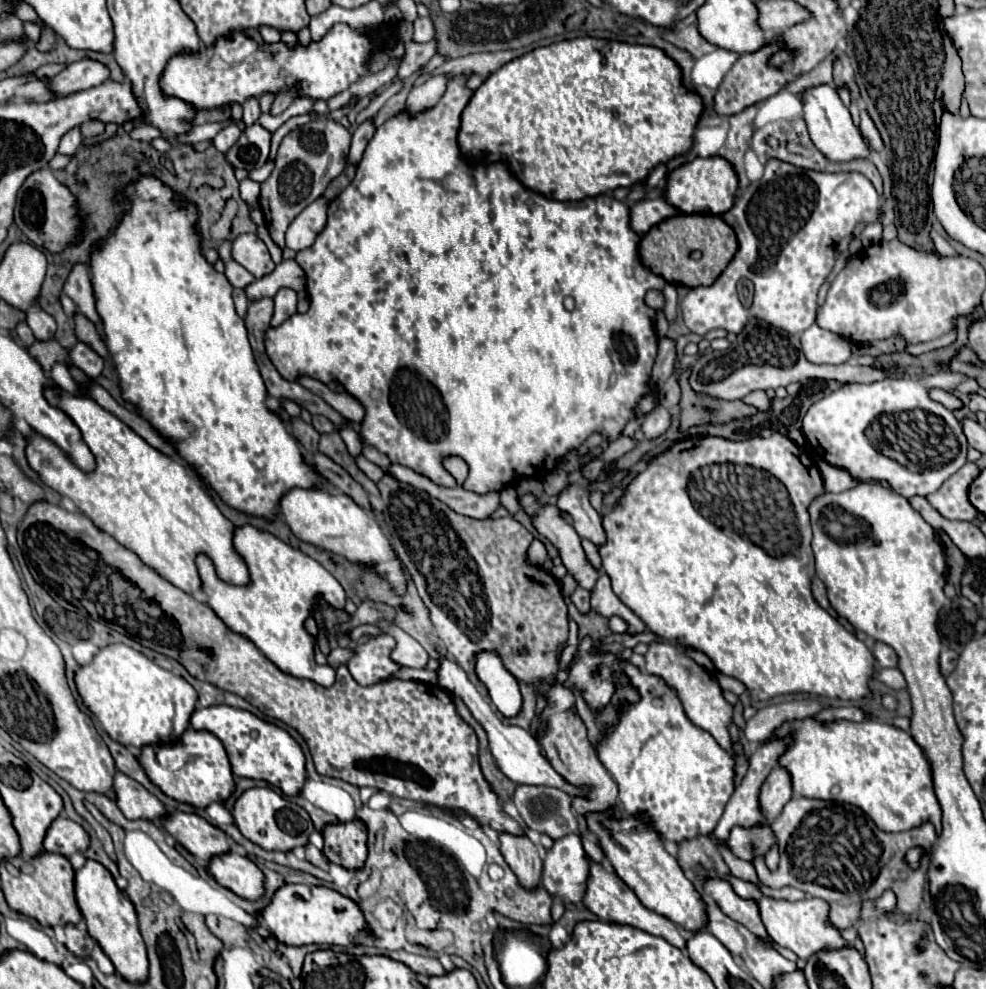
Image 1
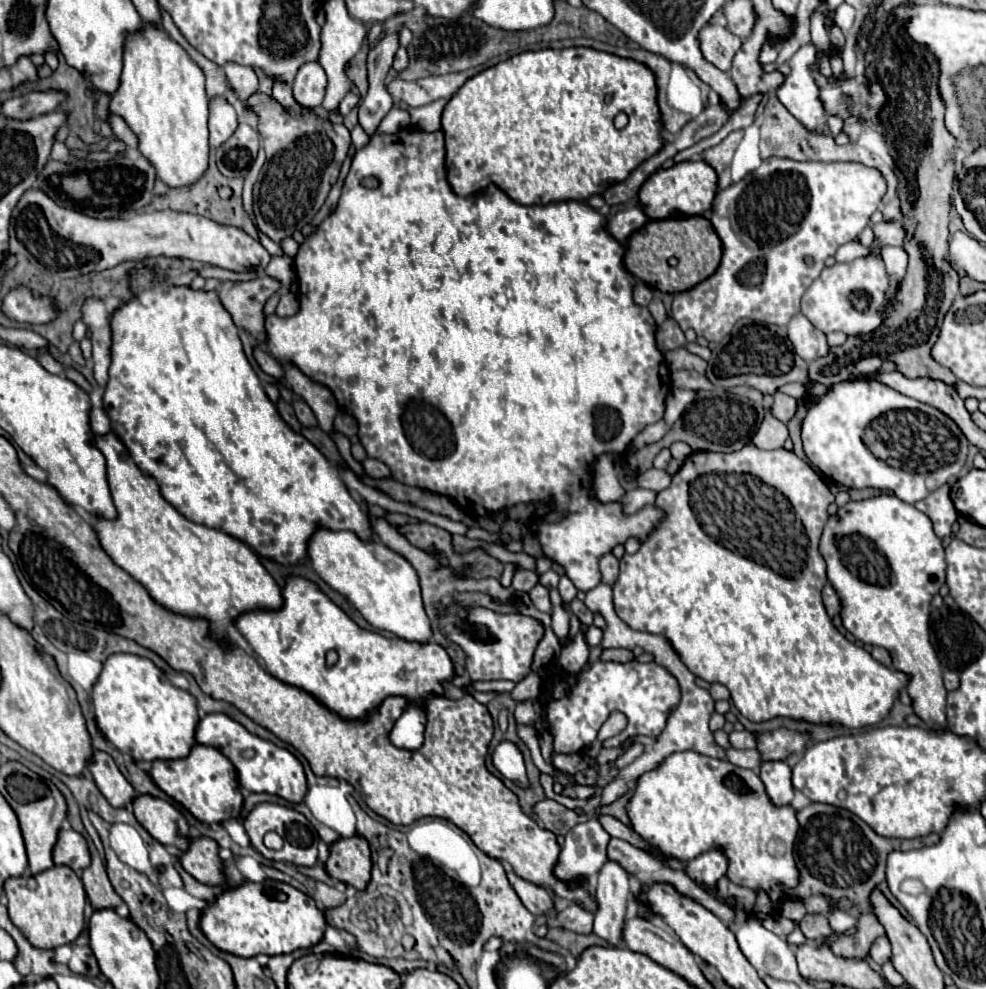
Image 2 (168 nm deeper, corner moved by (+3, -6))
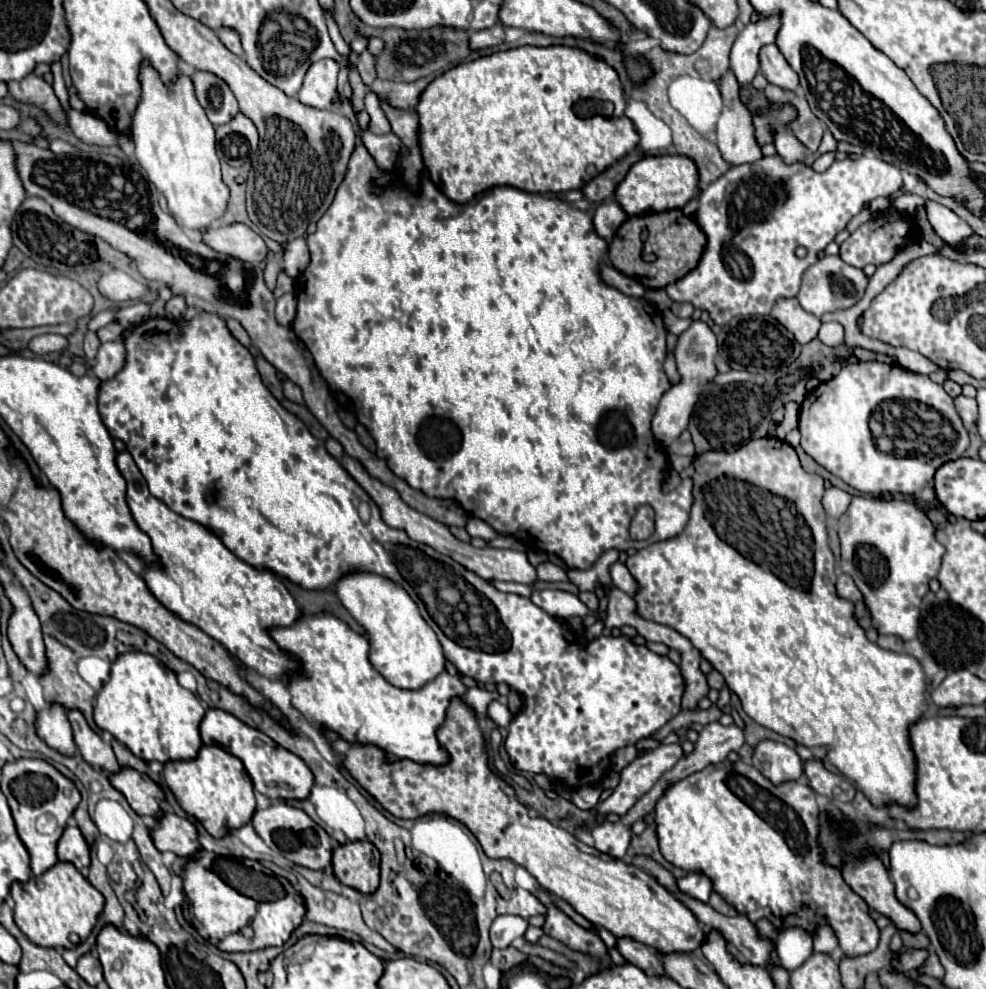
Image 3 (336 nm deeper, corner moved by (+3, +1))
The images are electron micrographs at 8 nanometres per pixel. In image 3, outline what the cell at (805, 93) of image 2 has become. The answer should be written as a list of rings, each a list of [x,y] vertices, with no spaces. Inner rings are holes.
[[[766,44],[758,52],[760,70],[764,72],[770,84],[776,84],[784,90],[798,90],[798,74],[790,68],[790,64],[782,58],[780,50],[774,44]]]

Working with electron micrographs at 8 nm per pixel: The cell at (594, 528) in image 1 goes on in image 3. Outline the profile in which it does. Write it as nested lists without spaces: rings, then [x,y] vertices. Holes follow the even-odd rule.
[[[616,562],[610,568],[610,574],[612,574],[612,582],[616,584],[616,588],[620,588],[622,592],[626,592],[628,596],[636,596],[638,594],[640,586],[638,586],[638,582],[634,580],[634,576],[630,574],[630,570],[624,564]]]

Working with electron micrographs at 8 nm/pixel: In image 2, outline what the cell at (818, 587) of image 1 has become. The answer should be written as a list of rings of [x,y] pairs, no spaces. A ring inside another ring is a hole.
[[[826,583],[824,589],[822,589],[822,601],[824,601],[824,607],[826,607],[826,613],[830,617],[836,617],[840,613],[840,601],[838,601],[838,595],[834,593],[832,585]]]

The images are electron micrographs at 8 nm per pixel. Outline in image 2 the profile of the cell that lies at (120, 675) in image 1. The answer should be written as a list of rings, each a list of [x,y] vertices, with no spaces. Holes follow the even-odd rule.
[[[114,653],[102,663],[102,673],[92,687],[92,707],[98,729],[134,761],[182,759],[194,745],[198,711],[194,697],[174,687],[150,661],[130,653]]]

